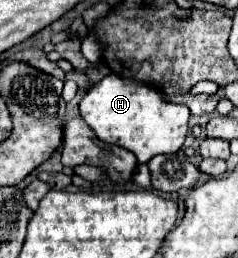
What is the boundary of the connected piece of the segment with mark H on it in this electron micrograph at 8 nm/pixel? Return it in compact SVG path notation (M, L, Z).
M107 75L79 103L81 117L95 135L111 145L131 151L139 163L151 161L153 155L177 153L183 147L189 129L189 109L163 101L161 93L139 81Z

